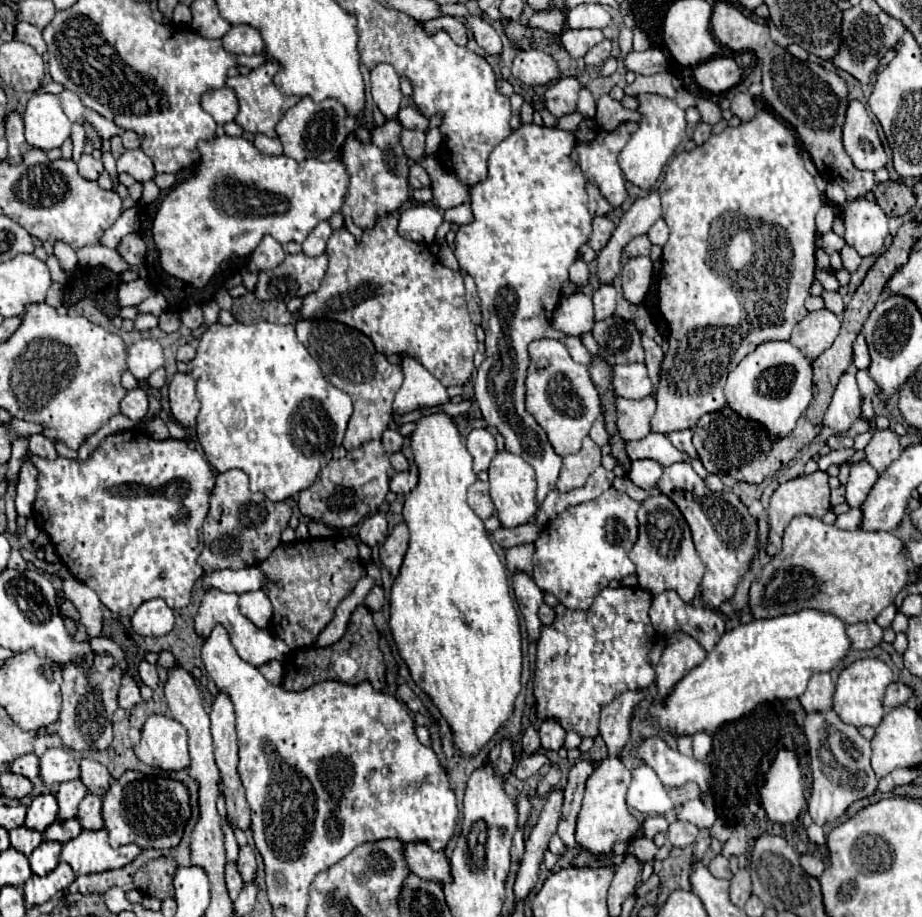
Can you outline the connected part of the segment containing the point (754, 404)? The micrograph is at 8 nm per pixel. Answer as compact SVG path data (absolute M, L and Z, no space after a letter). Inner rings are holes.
M769 341L749 353L727 377L725 397L741 417L759 421L771 437L783 437L795 429L797 419L813 399L811 361L789 341Z

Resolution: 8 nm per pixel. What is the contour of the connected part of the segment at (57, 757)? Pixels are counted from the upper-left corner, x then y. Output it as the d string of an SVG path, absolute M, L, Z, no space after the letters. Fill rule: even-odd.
M47 749L39 757L39 769L41 769L39 775L47 787L79 779L79 763L65 749Z

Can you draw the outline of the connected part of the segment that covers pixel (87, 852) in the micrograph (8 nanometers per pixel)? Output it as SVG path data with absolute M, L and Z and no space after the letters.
M105 829L83 831L79 837L67 841L61 849L61 861L69 863L75 875L101 873L109 869L119 869L131 863L141 849L137 845L123 845L113 849Z

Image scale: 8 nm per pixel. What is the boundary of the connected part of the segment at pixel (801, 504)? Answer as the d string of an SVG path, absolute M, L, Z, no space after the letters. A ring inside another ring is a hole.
M815 471L811 475L799 475L791 481L781 483L775 493L771 495L771 505L769 505L769 543L767 543L767 553L773 557L781 551L781 539L783 539L783 531L789 525L789 521L795 515L801 513L809 513L809 515L817 515L823 517L831 505L829 505L829 485L827 485L829 475L825 471Z

